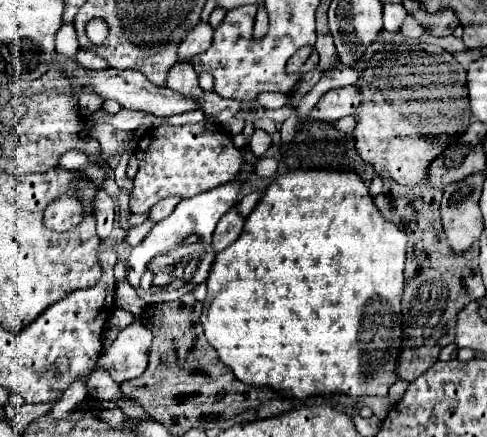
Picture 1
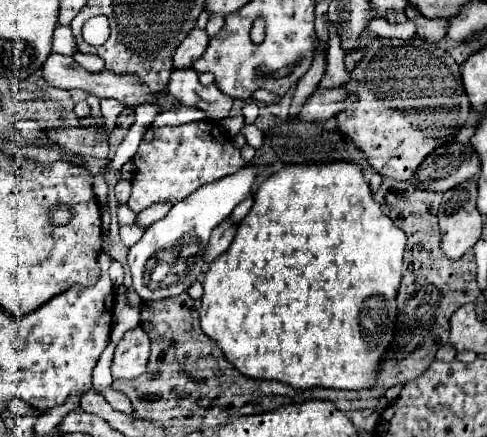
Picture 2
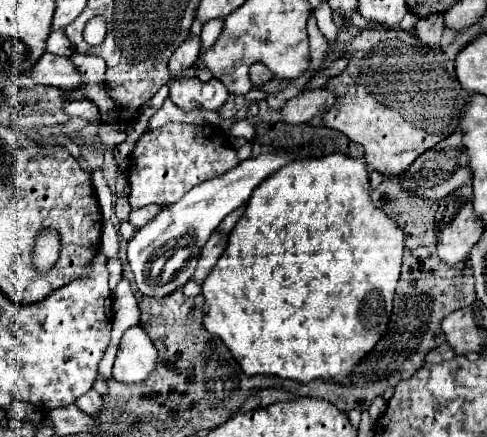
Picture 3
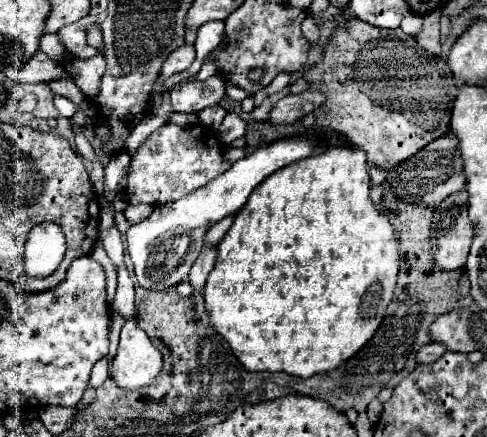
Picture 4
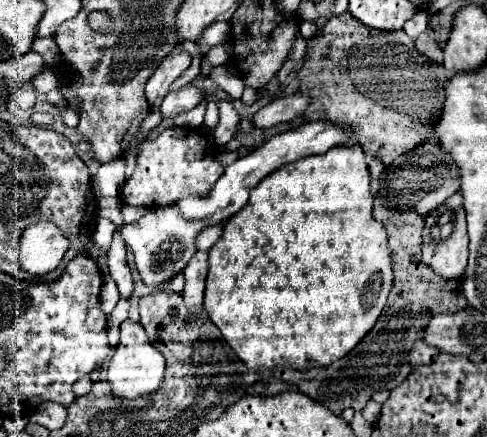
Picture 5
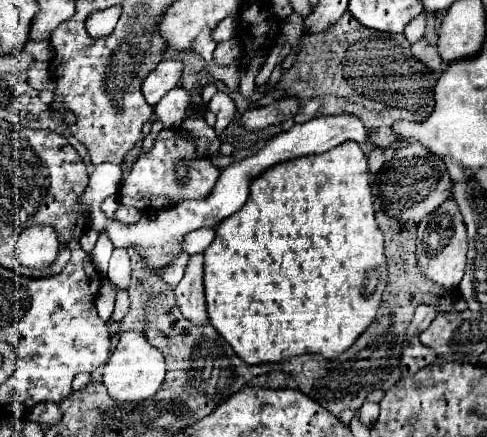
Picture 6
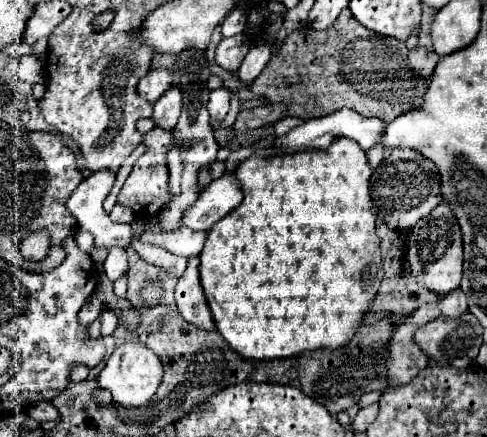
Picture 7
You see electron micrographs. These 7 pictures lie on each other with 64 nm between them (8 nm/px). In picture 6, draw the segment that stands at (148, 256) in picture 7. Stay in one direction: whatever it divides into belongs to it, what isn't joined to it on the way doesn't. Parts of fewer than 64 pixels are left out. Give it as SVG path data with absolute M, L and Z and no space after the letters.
M180 254L180 256L174 260L174 264L170 264L168 268L164 268L162 280L164 280L166 284L170 284L170 286L176 286L176 284L182 280L186 262L188 262L188 254Z

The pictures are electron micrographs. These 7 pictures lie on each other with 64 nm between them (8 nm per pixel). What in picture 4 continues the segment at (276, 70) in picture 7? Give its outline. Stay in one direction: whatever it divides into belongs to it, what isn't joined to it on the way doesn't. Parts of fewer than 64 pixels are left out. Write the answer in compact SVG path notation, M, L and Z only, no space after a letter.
M352 20L352 22L348 22L348 28L338 28L338 30L334 32L330 44L326 46L324 60L322 60L318 66L314 66L312 70L308 70L308 72L304 74L304 78L308 80L308 84L310 84L312 90L320 90L322 94L326 94L326 102L314 112L316 126L320 126L320 128L332 128L332 130L344 134L352 144L360 146L360 148L366 152L368 162L374 164L374 166L378 166L378 168L390 170L390 168L394 168L396 164L400 164L400 162L412 158L418 150L422 150L422 148L424 148L426 144L430 144L432 140L436 140L436 138L440 138L440 136L444 136L444 134L450 132L448 120L450 120L450 112L452 112L452 100L456 100L456 92L458 92L456 78L452 76L452 70L448 68L448 62L446 62L444 58L440 58L440 56L436 56L436 54L432 54L432 52L426 52L426 50L422 50L422 48L418 50L418 44L416 44L414 36L404 34L400 28L396 28L396 30L386 30L386 28L370 26L370 24L362 22L362 20Z

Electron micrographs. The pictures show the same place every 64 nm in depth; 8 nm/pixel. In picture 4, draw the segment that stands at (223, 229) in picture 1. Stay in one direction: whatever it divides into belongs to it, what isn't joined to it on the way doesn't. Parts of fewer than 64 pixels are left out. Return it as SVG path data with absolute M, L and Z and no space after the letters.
M204 246L200 256L198 256L198 260L194 262L194 266L192 266L190 274L188 274L188 280L190 280L190 284L192 284L196 294L200 294L204 290L204 282L206 282L210 270L214 268L216 256L218 256L216 246Z

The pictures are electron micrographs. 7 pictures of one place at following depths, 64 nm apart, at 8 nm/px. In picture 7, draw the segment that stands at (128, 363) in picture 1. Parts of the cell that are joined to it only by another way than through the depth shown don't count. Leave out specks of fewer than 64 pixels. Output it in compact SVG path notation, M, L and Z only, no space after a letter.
M130 340L124 342L120 346L116 346L116 350L112 352L112 356L106 360L100 376L98 376L98 384L108 390L114 398L116 404L120 406L146 406L148 400L154 396L154 392L160 386L162 380L162 364L160 358L140 340Z

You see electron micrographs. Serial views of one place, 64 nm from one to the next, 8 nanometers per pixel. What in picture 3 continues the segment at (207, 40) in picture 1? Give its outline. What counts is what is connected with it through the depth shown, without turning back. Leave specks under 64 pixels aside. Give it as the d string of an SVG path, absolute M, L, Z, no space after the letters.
M190 36L188 40L184 40L184 44L176 48L168 68L172 74L180 74L182 70L194 66L198 58L200 58L200 36Z

